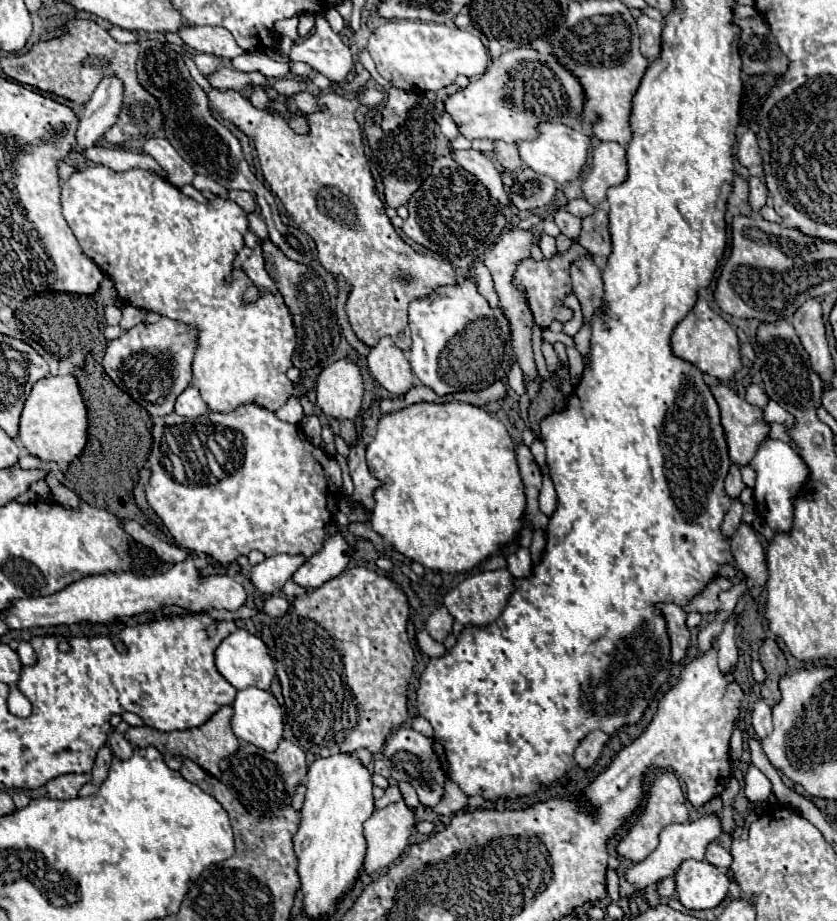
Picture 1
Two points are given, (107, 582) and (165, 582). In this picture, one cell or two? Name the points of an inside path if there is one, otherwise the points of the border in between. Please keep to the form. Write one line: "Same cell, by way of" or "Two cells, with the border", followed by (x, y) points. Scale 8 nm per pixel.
Same cell, by way of (135, 584)

